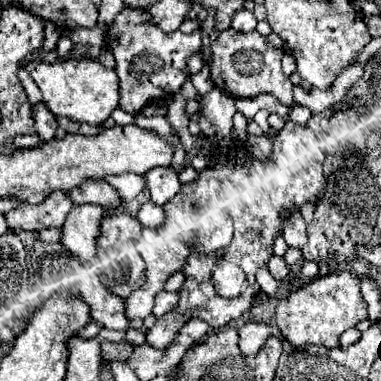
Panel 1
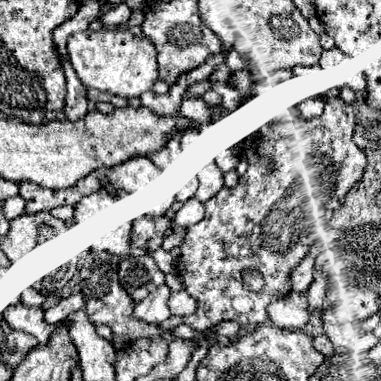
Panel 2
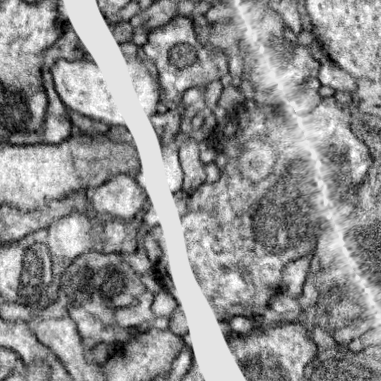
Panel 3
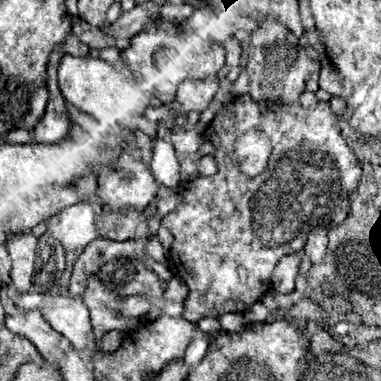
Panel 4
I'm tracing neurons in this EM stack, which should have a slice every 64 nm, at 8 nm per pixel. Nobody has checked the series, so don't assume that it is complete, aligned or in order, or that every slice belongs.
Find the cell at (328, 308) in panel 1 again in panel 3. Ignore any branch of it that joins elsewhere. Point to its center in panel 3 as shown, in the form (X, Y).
(344, 312)

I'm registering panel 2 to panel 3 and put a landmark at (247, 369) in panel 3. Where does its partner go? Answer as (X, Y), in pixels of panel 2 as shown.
(238, 375)

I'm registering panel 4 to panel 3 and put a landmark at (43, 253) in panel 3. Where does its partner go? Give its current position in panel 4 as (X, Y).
(55, 240)

